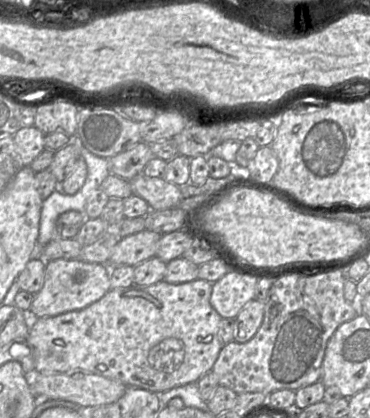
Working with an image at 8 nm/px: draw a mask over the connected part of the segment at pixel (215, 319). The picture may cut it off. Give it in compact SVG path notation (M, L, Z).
M200 278L184 283L161 280L152 285L133 282L127 287L109 289L99 300L79 310L30 319L25 340L32 350L34 369L39 373L63 373L81 369L157 395L173 387L196 383L204 373L211 371L221 347L218 337L221 317L209 302L212 284Z

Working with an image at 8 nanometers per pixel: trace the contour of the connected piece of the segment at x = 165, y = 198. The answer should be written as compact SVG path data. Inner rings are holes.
M139 173L129 180L133 194L146 200L150 210L162 210L178 206L182 199L182 187L162 177L150 177Z

